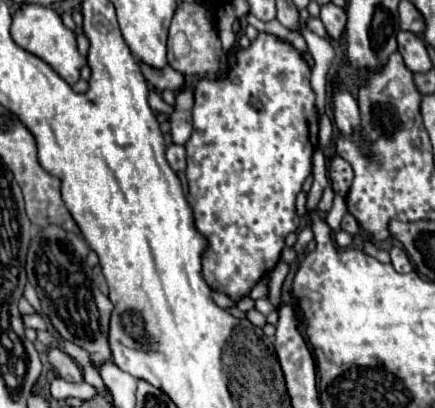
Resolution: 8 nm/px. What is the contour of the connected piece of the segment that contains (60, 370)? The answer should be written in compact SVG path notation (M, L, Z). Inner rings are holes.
M51 348L49 350L49 362L53 366L53 370L57 372L57 376L61 376L63 380L67 382L73 382L73 384L81 384L83 382L83 374L81 374L81 368L75 364L73 358L69 358L65 352L57 350L57 348Z

